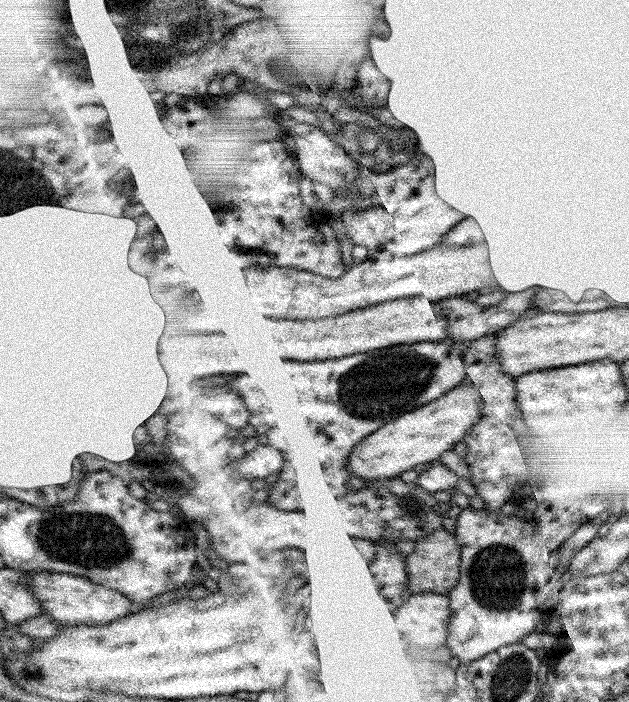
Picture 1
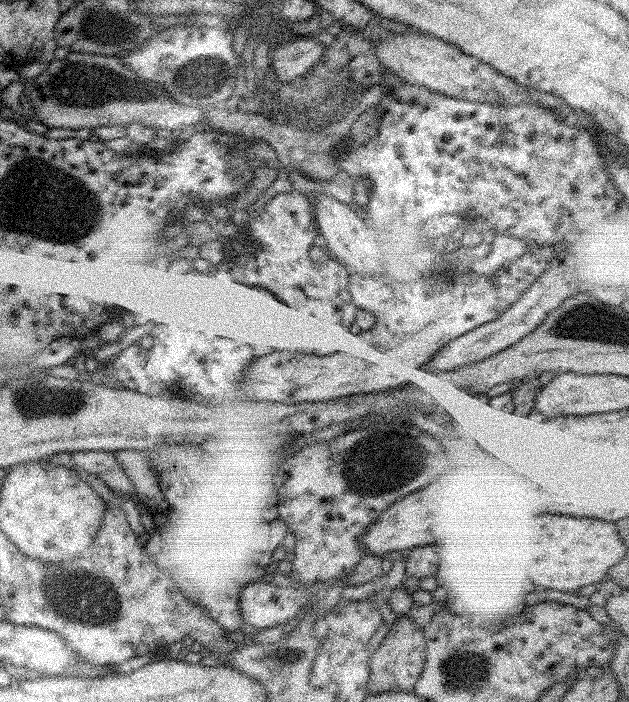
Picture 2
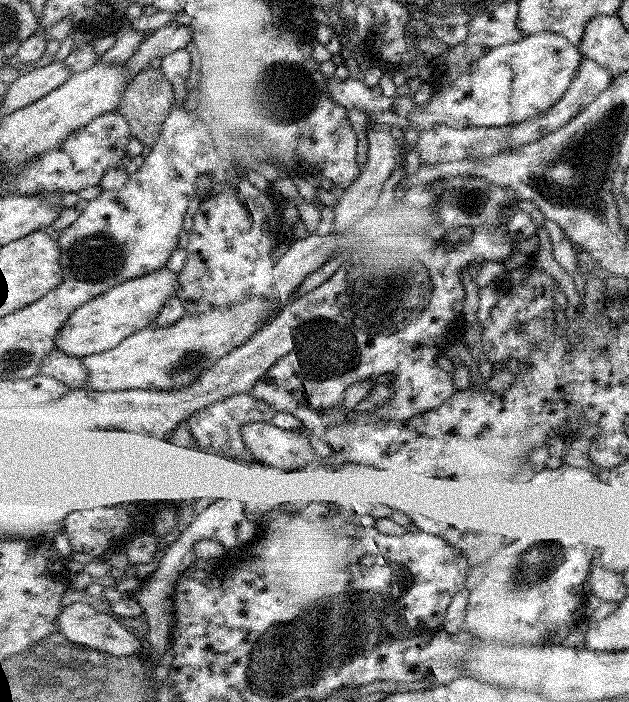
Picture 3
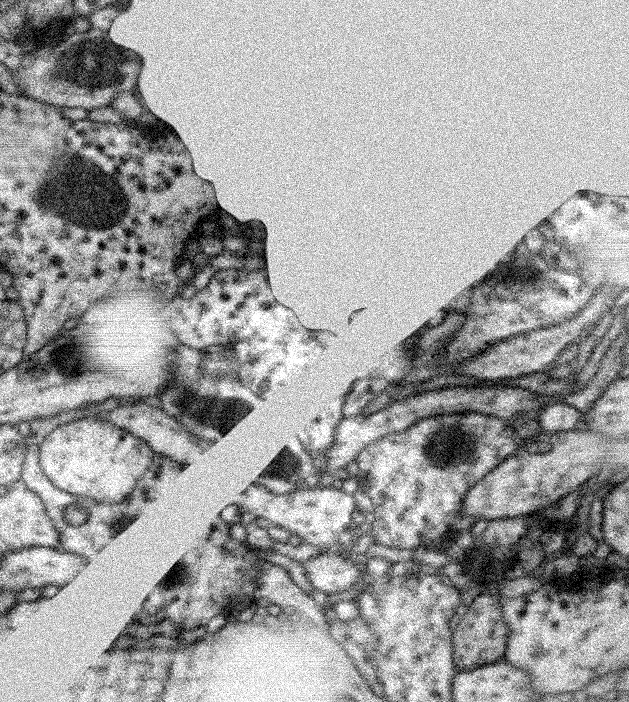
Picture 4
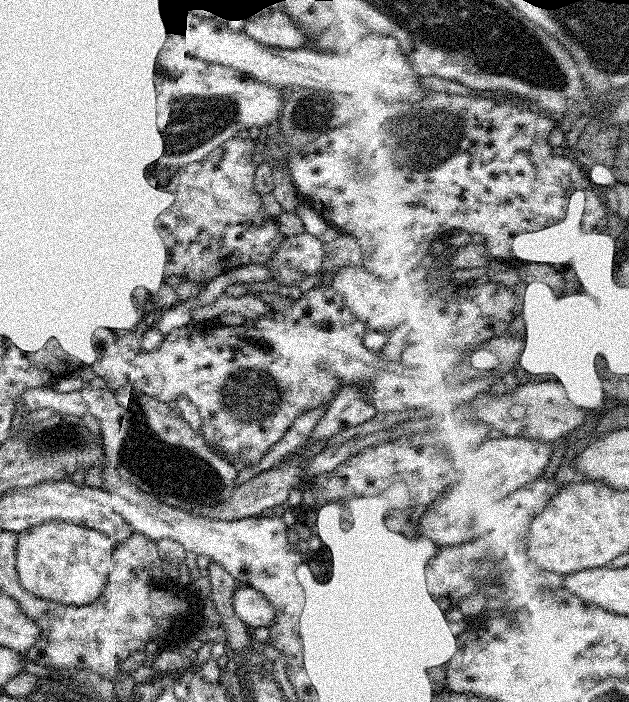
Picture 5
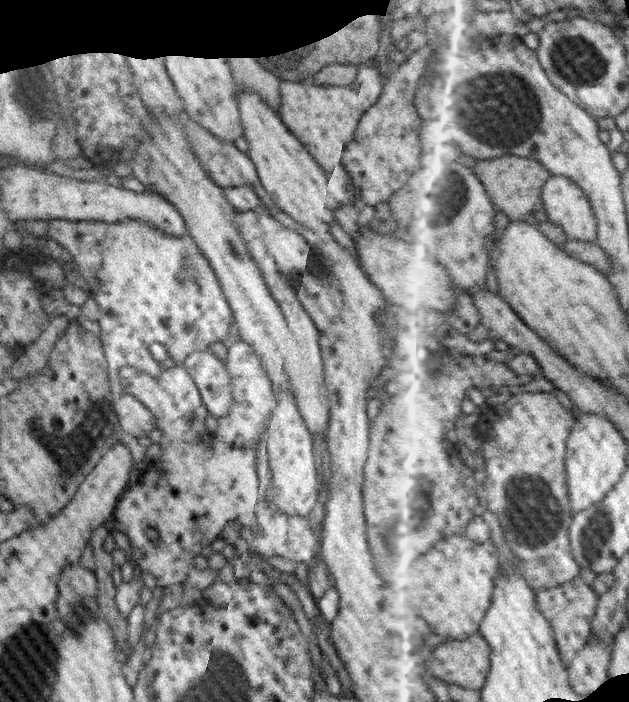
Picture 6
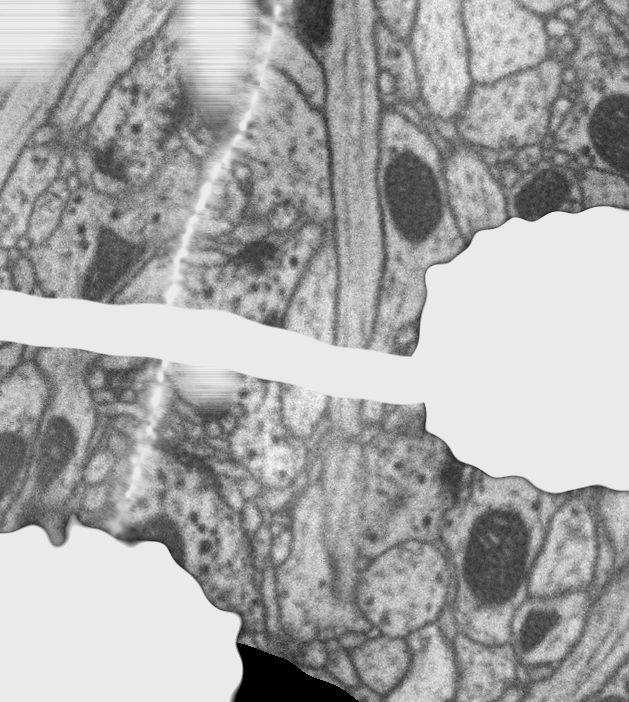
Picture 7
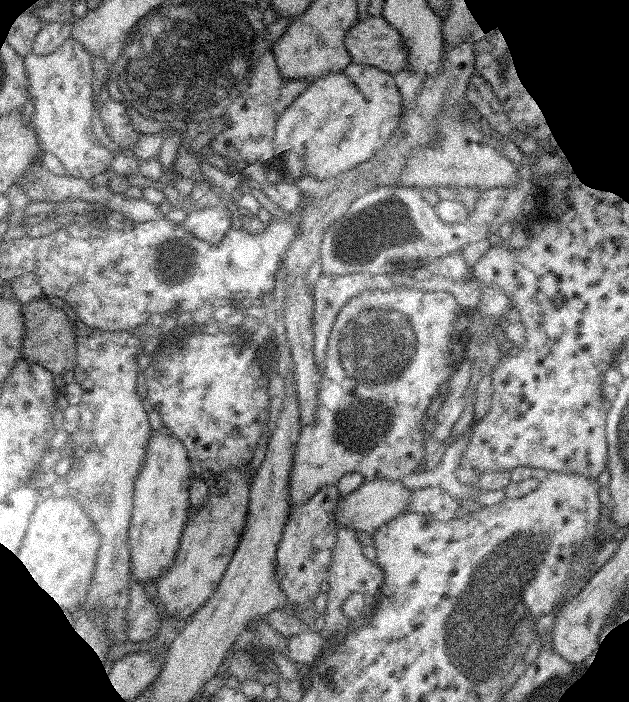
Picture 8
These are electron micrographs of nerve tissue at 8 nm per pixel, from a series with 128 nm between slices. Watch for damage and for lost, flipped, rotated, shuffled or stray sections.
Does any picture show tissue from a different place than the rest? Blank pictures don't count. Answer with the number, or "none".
none

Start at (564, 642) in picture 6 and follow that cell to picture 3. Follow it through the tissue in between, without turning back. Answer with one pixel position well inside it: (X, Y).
(566, 7)

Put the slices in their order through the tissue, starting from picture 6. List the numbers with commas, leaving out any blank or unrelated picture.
6, 7, 1, 2, 4, 5, 8, 3

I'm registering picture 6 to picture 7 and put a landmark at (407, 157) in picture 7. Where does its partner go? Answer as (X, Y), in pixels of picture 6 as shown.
(292, 263)

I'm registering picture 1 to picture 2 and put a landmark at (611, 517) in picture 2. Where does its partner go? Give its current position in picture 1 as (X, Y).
(622, 361)

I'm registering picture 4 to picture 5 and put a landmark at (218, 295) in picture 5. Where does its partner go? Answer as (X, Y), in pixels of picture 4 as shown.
(256, 239)

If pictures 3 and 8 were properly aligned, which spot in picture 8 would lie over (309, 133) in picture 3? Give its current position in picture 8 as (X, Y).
(213, 271)

